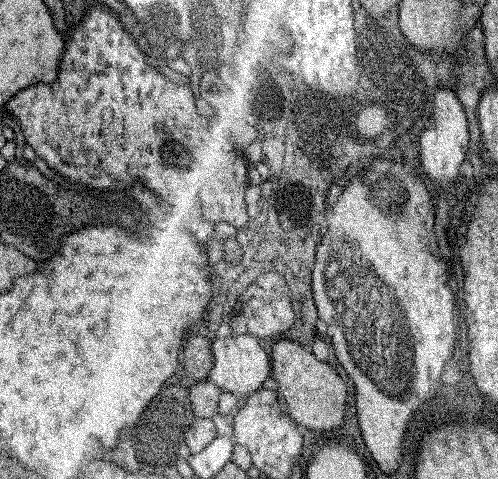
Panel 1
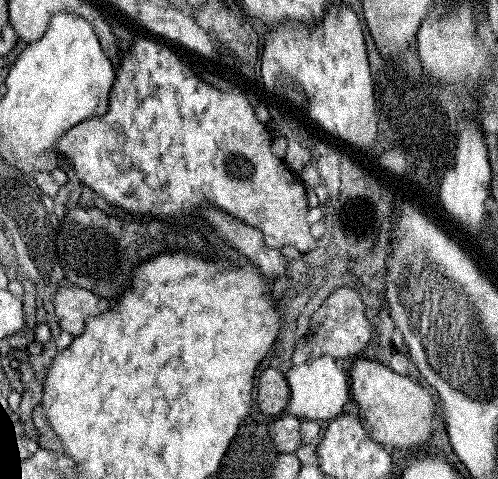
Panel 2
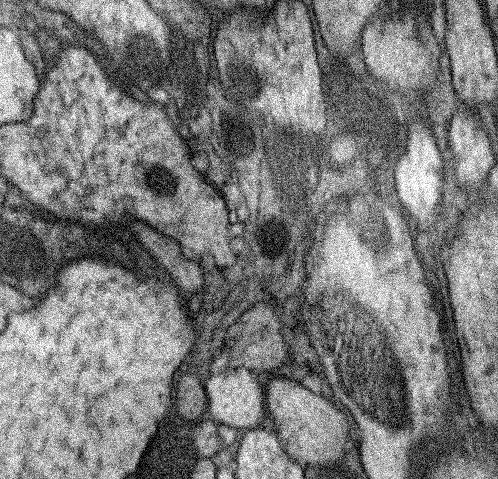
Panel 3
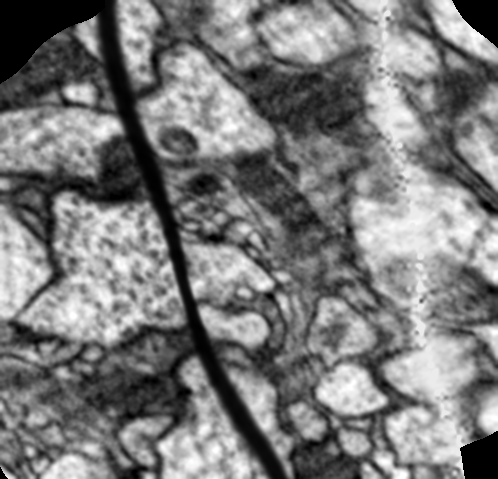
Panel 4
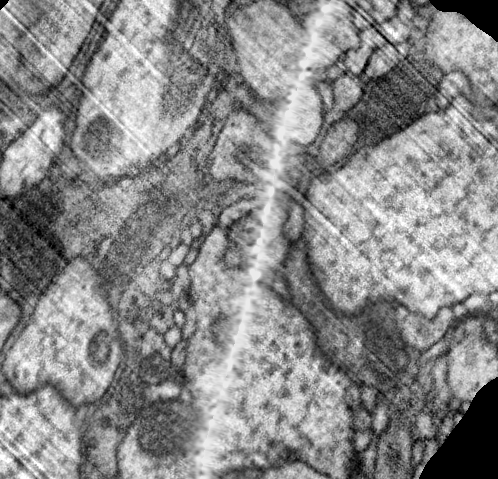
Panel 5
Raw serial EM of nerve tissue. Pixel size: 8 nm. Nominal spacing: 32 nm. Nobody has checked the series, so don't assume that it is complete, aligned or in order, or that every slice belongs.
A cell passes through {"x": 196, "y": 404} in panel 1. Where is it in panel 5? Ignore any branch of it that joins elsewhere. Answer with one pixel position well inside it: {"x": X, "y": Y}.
{"x": 348, "y": 89}

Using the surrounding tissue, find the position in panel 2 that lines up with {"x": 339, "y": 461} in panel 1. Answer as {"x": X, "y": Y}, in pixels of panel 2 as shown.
{"x": 429, "y": 473}

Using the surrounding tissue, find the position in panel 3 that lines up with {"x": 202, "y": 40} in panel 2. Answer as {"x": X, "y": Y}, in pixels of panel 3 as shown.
{"x": 154, "y": 20}

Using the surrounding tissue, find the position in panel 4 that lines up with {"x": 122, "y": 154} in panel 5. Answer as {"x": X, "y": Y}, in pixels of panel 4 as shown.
{"x": 374, "y": 213}

